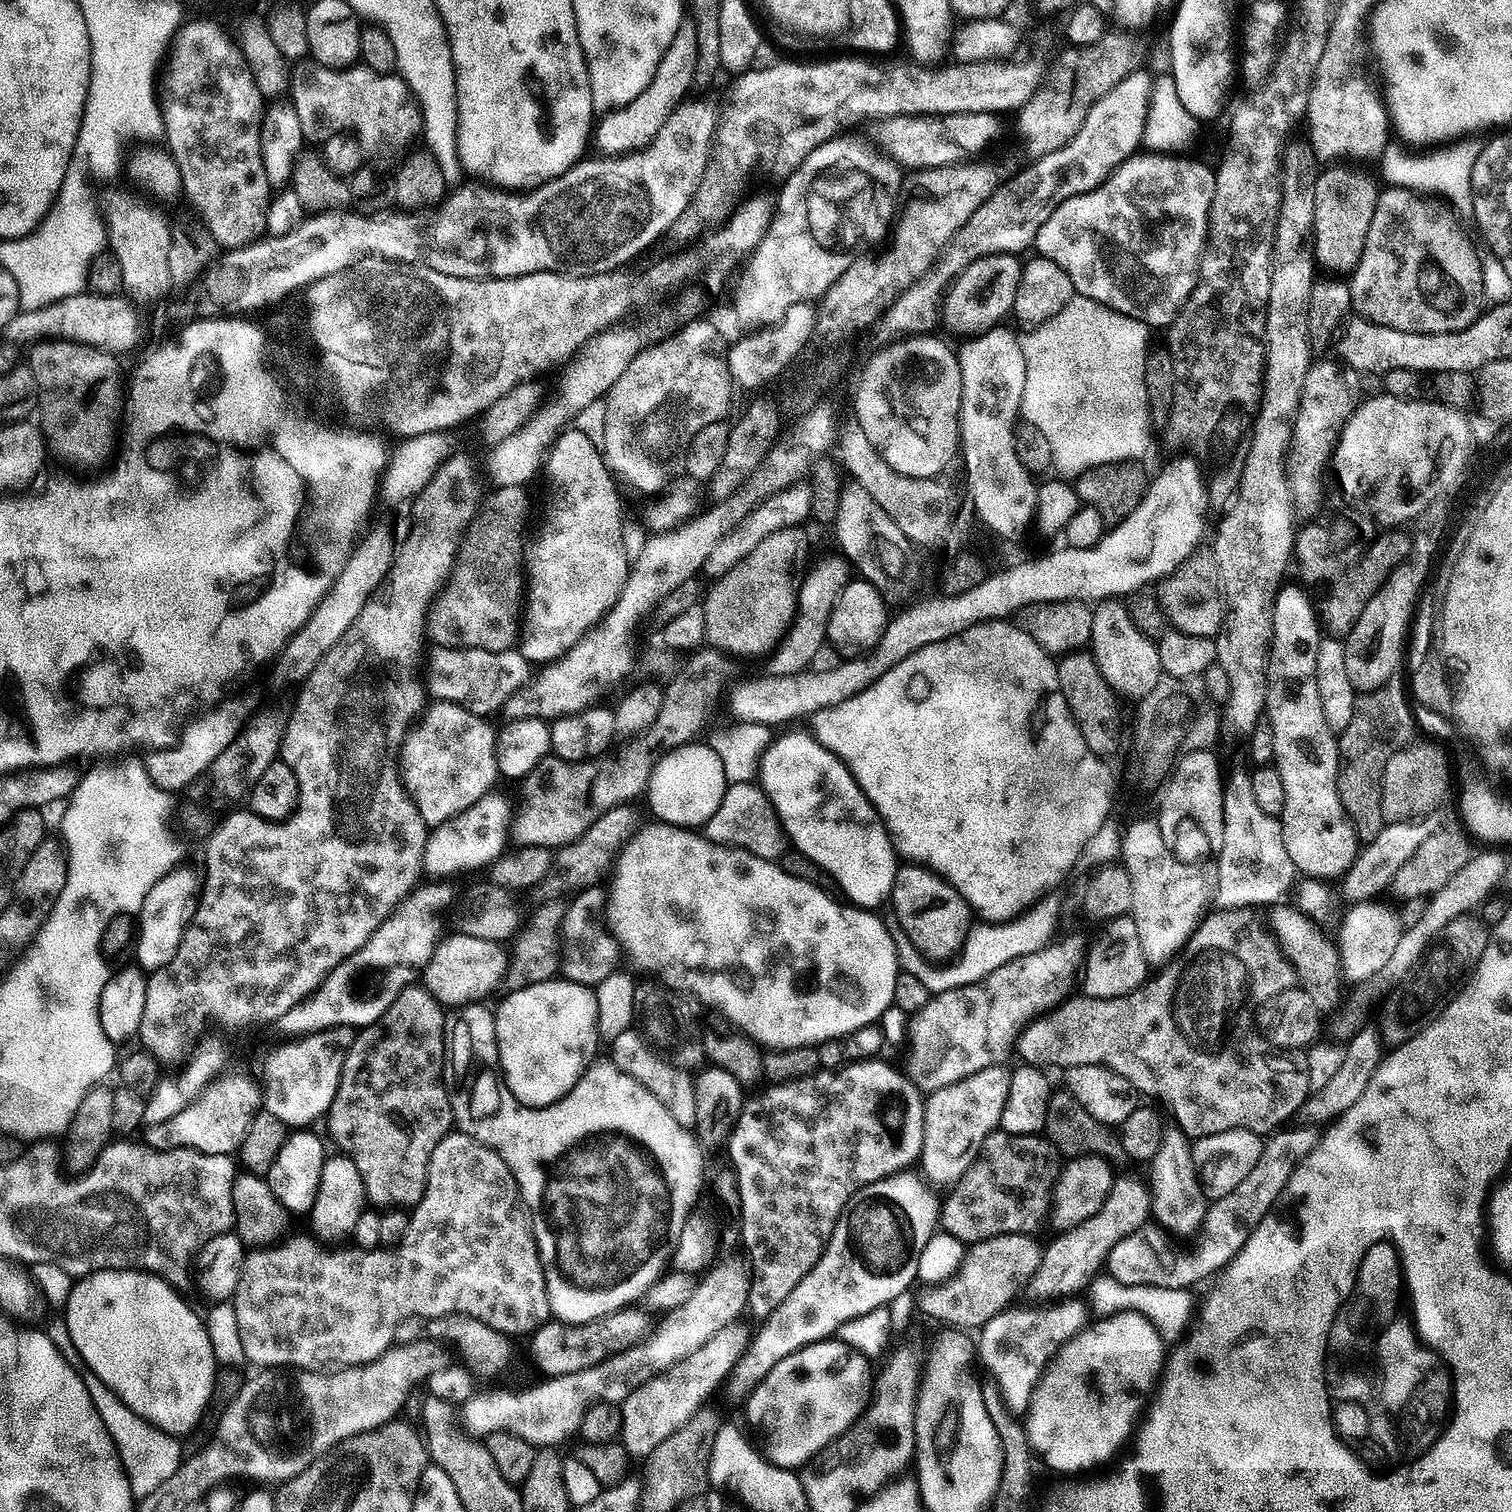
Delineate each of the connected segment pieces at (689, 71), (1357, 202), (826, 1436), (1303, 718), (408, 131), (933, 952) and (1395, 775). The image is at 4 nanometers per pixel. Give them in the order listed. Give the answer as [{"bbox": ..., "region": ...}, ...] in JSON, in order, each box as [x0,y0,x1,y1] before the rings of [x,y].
[{"bbox":[594,35,698,158],"region":[[[679,35],[674,38],[674,42],[670,42],[658,62],[658,70],[654,70],[654,78],[638,94],[638,98],[634,98],[634,102],[603,113],[599,117],[594,136],[595,139],[600,139],[600,148],[604,151],[601,153],[620,158],[647,148],[658,134],[658,130],[662,130],[662,122],[666,122],[672,111],[684,103],[691,93],[688,91],[692,88],[692,79],[698,76],[696,41],[692,38],[684,39],[683,35]]]},{"bbox":[1310,162,1381,273],"region":[[[1336,162],[1324,173],[1316,177],[1314,186],[1314,218],[1310,248],[1314,253],[1317,265],[1325,268],[1325,273],[1351,273],[1362,258],[1362,250],[1366,246],[1366,230],[1370,230],[1370,218],[1374,218],[1376,204],[1380,200],[1381,189],[1363,172],[1363,167],[1349,166],[1344,162]]]},{"bbox":[744,1338,870,1469],"region":[[[836,1338],[819,1340],[799,1348],[794,1354],[782,1358],[748,1393],[744,1404],[744,1416],[752,1428],[764,1439],[764,1460],[779,1468],[803,1469],[830,1441],[846,1431],[866,1406],[866,1395],[870,1390],[869,1357],[865,1353],[851,1352],[848,1345]]]},{"bbox":[1264,587,1358,882],"region":[[[1281,587],[1272,602],[1272,641],[1268,645],[1268,685],[1264,711],[1266,723],[1272,727],[1274,734],[1274,766],[1278,774],[1282,774],[1282,786],[1286,790],[1286,806],[1278,817],[1282,826],[1282,842],[1286,842],[1286,854],[1290,854],[1290,862],[1294,862],[1301,877],[1328,882],[1331,881],[1331,876],[1343,877],[1350,865],[1356,861],[1358,841],[1356,832],[1352,829],[1352,822],[1344,813],[1344,807],[1336,793],[1340,745],[1337,733],[1332,732],[1330,726],[1326,726],[1322,714],[1322,698],[1318,694],[1316,659],[1322,629],[1307,591],[1296,588]]]},{"bbox":[290,62,422,157],"region":[[[300,62],[290,72],[290,92],[291,90],[290,103],[298,114],[298,126],[302,126],[302,134],[308,142],[323,141],[326,130],[329,133],[346,132],[356,137],[369,157],[392,156],[395,152],[403,153],[415,136],[417,139],[422,128],[420,111],[411,93],[405,88],[404,81],[396,74],[375,72],[363,66],[327,68],[315,62]]]},{"bbox":[890,862,974,962],"region":[[[908,862],[897,867],[890,897],[891,904],[893,910],[896,911],[895,923],[902,926],[906,938],[910,938],[913,946],[933,962],[947,961],[950,957],[959,953],[961,945],[964,944],[964,940],[968,936],[968,929],[974,923],[974,913],[962,898],[962,894],[958,894],[958,890],[954,890],[954,886],[946,883],[938,873],[931,872],[929,868],[924,868],[920,864]]]},{"bbox":[1382,742,1450,824],"region":[[[1413,742],[1407,748],[1398,750],[1386,762],[1386,770],[1382,774],[1382,814],[1385,821],[1390,824],[1407,824],[1423,820],[1424,817],[1433,815],[1437,810],[1436,807],[1443,802],[1448,796],[1448,774],[1450,778],[1450,756],[1449,753],[1443,752],[1436,744],[1419,744]]]}]

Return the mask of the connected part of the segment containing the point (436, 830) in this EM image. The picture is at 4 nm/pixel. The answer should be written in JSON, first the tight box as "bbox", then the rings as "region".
{"bbox":[423,790,514,878],"region":[[[499,790],[488,792],[484,797],[474,802],[469,809],[433,827],[428,834],[428,841],[424,847],[423,871],[428,872],[432,878],[450,878],[454,872],[460,872],[463,868],[482,868],[491,860],[496,860],[504,852],[504,847],[510,844],[510,829],[514,821],[514,807]]]}

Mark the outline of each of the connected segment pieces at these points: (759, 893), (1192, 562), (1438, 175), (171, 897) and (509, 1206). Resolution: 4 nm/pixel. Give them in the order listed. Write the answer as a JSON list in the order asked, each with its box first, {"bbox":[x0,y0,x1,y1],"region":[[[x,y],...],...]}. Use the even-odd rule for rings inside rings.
[{"bbox":[606,822,901,1050],"region":[[[652,822],[649,828],[643,827],[625,845],[622,859],[611,873],[612,889],[609,887],[606,892],[606,923],[608,931],[619,941],[627,959],[629,956],[634,963],[641,964],[652,975],[649,977],[709,1004],[712,1010],[724,1016],[737,1030],[768,1050],[819,1046],[823,1040],[833,1040],[867,1024],[877,1023],[882,1013],[893,1007],[894,982],[901,971],[898,954],[894,950],[894,938],[890,938],[885,921],[880,921],[873,911],[860,909],[839,899],[831,900],[825,889],[794,878],[779,863],[758,859],[739,849],[716,847],[704,841],[701,835],[695,834],[687,827]]]},{"bbox":[1158,550,1224,637],"region":[[[1197,550],[1187,556],[1169,576],[1159,581],[1158,599],[1164,619],[1175,631],[1191,636],[1215,637],[1222,626],[1224,600],[1220,596],[1218,570],[1211,551]]]},{"bbox":[1378,138,1481,196],"region":[[[1461,138],[1443,146],[1433,147],[1425,151],[1428,152],[1425,156],[1415,156],[1412,153],[1415,151],[1406,150],[1403,143],[1392,142],[1385,148],[1383,156],[1379,157],[1378,165],[1380,164],[1381,170],[1384,171],[1385,178],[1392,183],[1389,185],[1400,190],[1411,190],[1413,193],[1437,192],[1440,196],[1452,196],[1455,192],[1467,193],[1472,182],[1474,162],[1481,150],[1481,145],[1472,140],[1475,139]]]},{"bbox":[135,866,198,974],"region":[[[178,866],[166,873],[154,886],[150,886],[150,894],[142,898],[142,906],[138,913],[140,919],[140,937],[136,940],[135,962],[145,973],[151,974],[166,966],[170,958],[180,945],[182,934],[186,926],[192,920],[192,914],[196,909],[198,896],[198,876],[185,866]]]},{"bbox":[230,1130,552,1370],"region":[[[453,1130],[448,1135],[442,1138],[442,1142],[438,1142],[438,1146],[434,1146],[434,1154],[430,1154],[430,1162],[428,1163],[428,1177],[426,1178],[426,1190],[424,1191],[424,1197],[414,1205],[411,1209],[408,1225],[406,1230],[402,1234],[402,1238],[397,1244],[391,1246],[381,1246],[378,1248],[358,1248],[355,1246],[347,1246],[348,1248],[340,1248],[344,1246],[329,1246],[327,1243],[321,1242],[315,1235],[307,1234],[308,1236],[292,1236],[289,1240],[281,1239],[281,1244],[273,1243],[271,1246],[256,1246],[251,1249],[244,1257],[244,1265],[242,1266],[242,1274],[240,1275],[240,1281],[236,1287],[235,1296],[231,1297],[230,1303],[232,1309],[236,1312],[238,1318],[238,1334],[242,1338],[242,1348],[244,1350],[244,1357],[247,1363],[260,1364],[261,1369],[265,1368],[294,1368],[297,1370],[332,1370],[337,1368],[353,1368],[356,1364],[368,1364],[374,1358],[378,1358],[385,1350],[392,1347],[396,1338],[396,1327],[398,1322],[402,1322],[406,1318],[411,1316],[423,1316],[425,1318],[430,1316],[451,1316],[453,1314],[458,1316],[469,1316],[474,1318],[478,1322],[482,1322],[486,1326],[490,1326],[494,1330],[503,1332],[505,1336],[509,1338],[515,1338],[515,1336],[527,1337],[529,1334],[536,1331],[536,1329],[542,1327],[542,1325],[549,1323],[552,1316],[552,1307],[548,1301],[548,1287],[546,1286],[546,1278],[544,1277],[544,1271],[542,1270],[542,1262],[540,1261],[540,1255],[538,1254],[538,1246],[536,1245],[536,1239],[532,1233],[532,1222],[525,1209],[523,1200],[520,1199],[520,1191],[518,1186],[514,1182],[514,1174],[510,1174],[510,1170],[506,1166],[506,1162],[502,1162],[502,1158],[494,1150],[490,1150],[478,1142],[474,1138],[470,1138],[466,1133]]]}]

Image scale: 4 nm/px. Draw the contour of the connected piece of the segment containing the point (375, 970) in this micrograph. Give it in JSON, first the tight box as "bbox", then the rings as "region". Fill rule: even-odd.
{"bbox":[286,882,452,1033],"region":[[[448,882],[428,883],[432,884],[421,883],[413,888],[357,952],[350,954],[338,966],[334,966],[332,973],[318,985],[311,996],[288,1011],[286,1023],[290,1029],[296,1031],[293,1033],[320,1032],[323,1028],[337,1028],[338,1026],[359,1030],[368,1024],[373,1024],[378,1018],[382,1018],[382,1014],[386,1014],[386,1010],[390,1008],[390,1002],[394,1002],[394,998],[398,998],[398,994],[402,994],[402,990],[415,981],[412,980],[415,976],[417,979],[418,973],[432,957],[436,945],[442,939],[440,911],[451,902],[452,888]]]}

